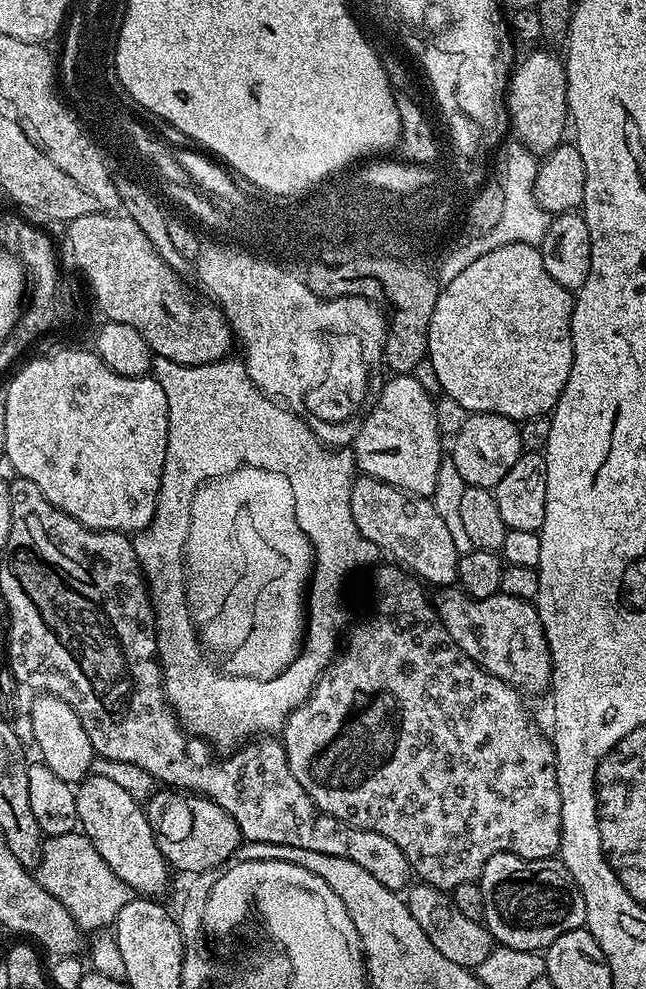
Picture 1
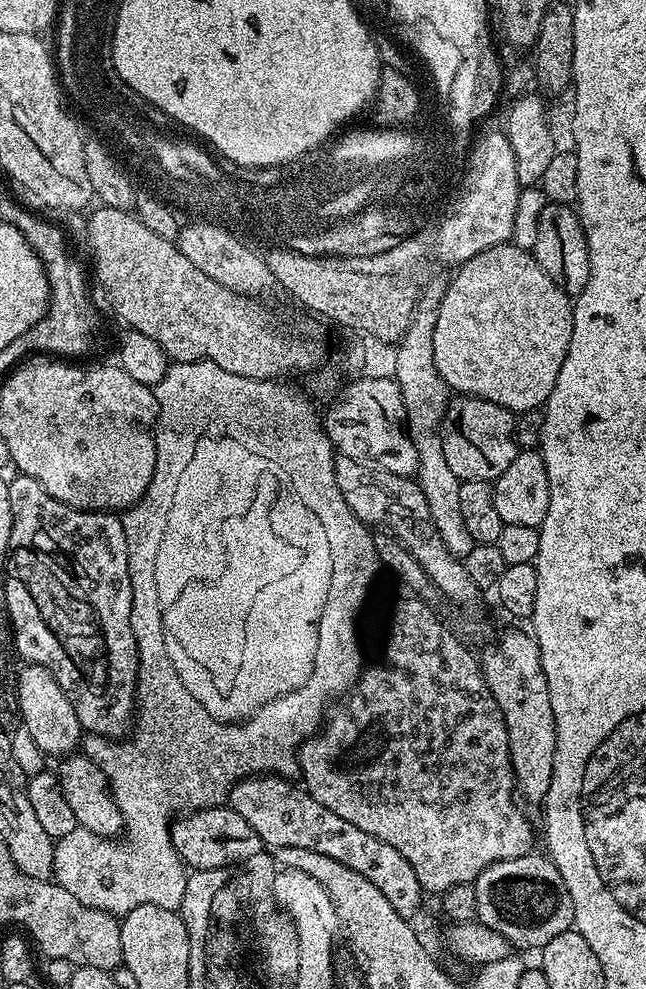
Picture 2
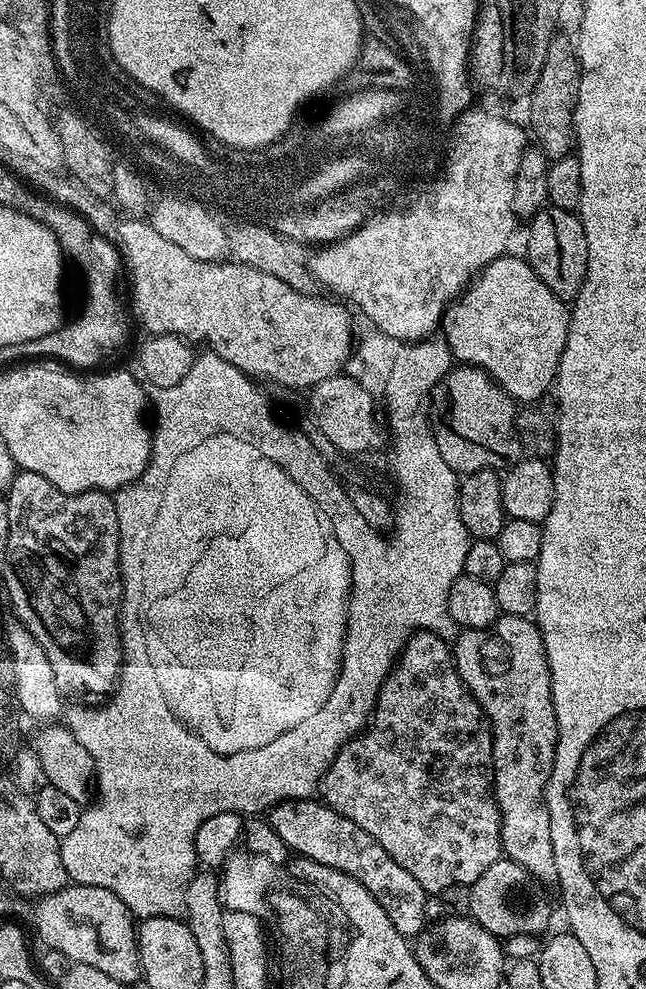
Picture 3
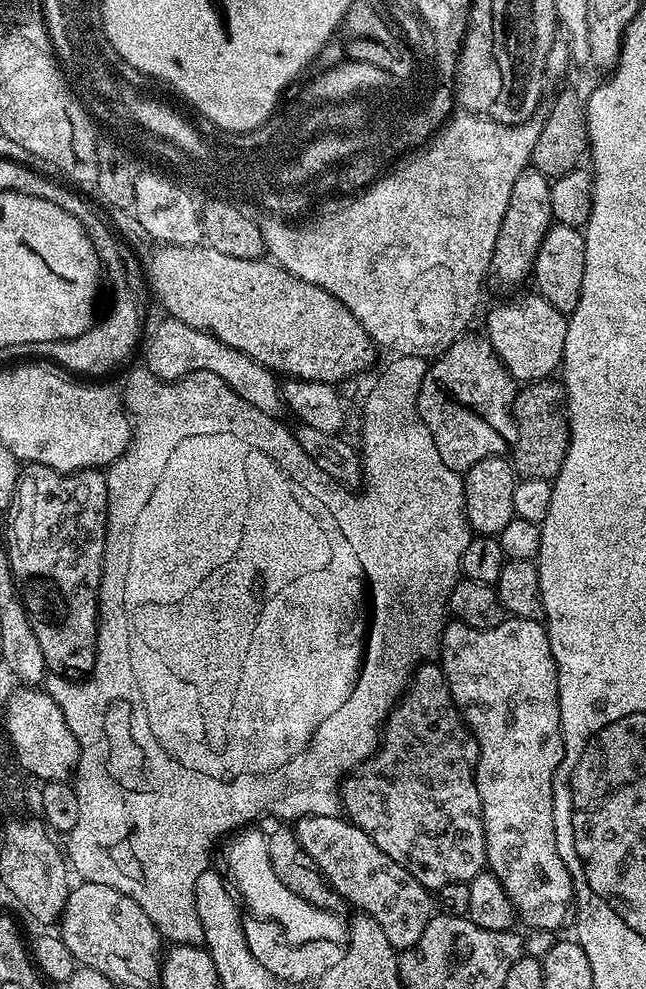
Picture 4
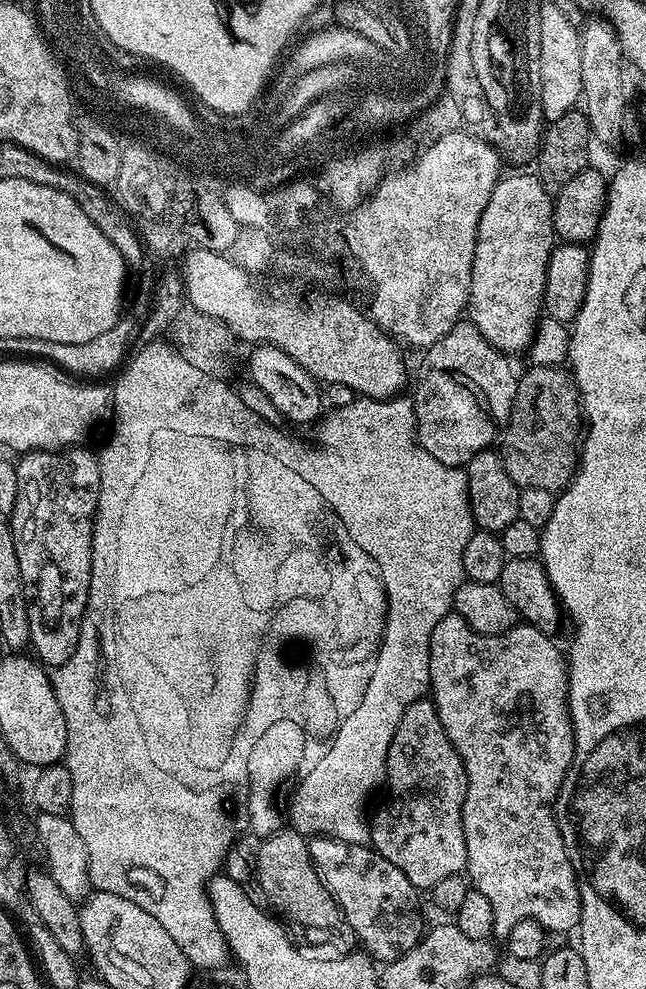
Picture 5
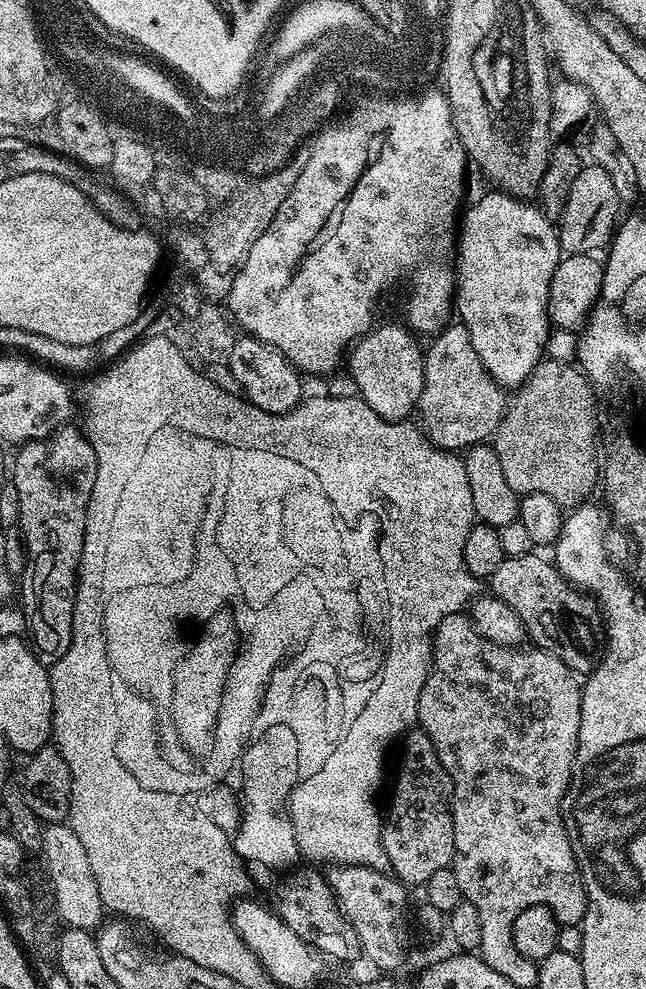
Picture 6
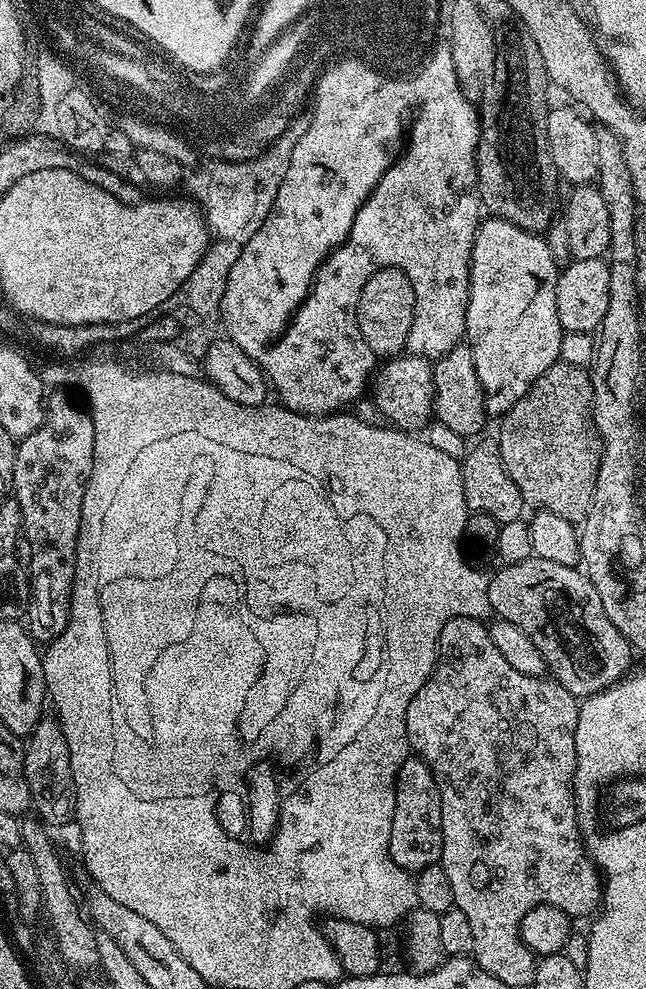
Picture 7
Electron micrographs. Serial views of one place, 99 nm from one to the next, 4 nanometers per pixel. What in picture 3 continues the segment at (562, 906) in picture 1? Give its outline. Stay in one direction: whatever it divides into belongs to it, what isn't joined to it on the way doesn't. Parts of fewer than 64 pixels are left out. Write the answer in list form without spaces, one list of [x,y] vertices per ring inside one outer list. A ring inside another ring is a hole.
[[[501,858],[482,873],[478,882],[470,885],[470,913],[475,920],[488,932],[507,938],[514,934],[530,934],[540,936],[543,928],[552,920],[552,904],[543,887],[532,879],[532,875],[512,860]]]

